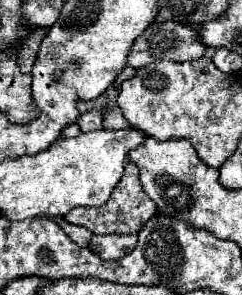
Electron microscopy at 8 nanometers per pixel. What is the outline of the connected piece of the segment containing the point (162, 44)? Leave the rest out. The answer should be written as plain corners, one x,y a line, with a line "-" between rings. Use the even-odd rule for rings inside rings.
162,21
150,25
134,43
130,51
130,65
140,69
154,61
188,61
204,55
204,43
198,41
196,31
176,21

